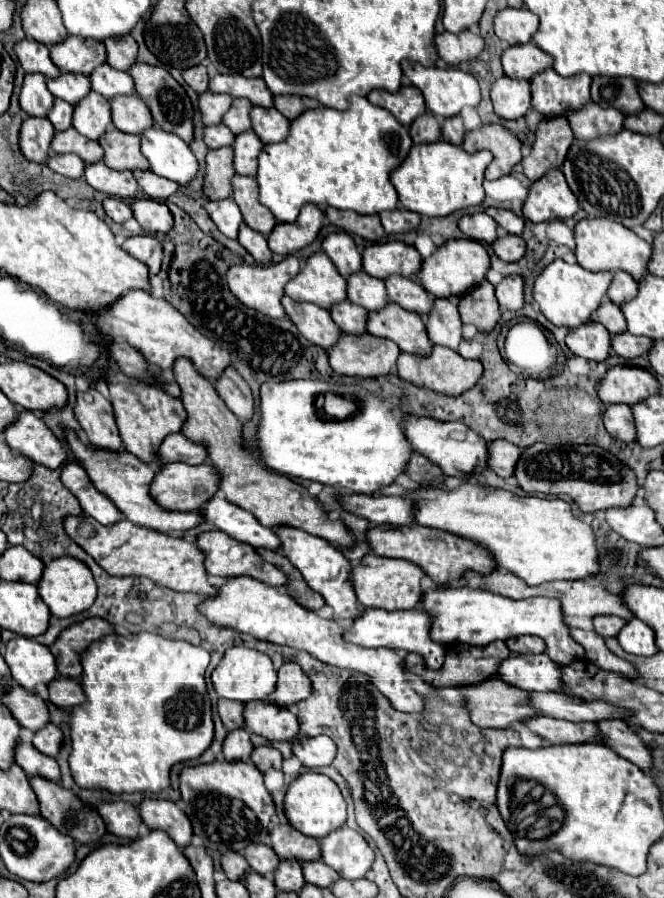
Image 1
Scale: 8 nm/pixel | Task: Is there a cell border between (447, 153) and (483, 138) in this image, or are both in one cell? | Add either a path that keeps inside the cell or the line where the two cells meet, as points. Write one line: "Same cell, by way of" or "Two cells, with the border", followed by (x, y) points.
Two cells, with the border (462, 145), (468, 153), (488, 150), (493, 155), (493, 161), (487, 166), (487, 171), (485, 172), (485, 180)

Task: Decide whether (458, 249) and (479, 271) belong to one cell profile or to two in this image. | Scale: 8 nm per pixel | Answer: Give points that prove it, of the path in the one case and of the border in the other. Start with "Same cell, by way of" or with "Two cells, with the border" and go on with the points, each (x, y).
Same cell, by way of (467, 260)

